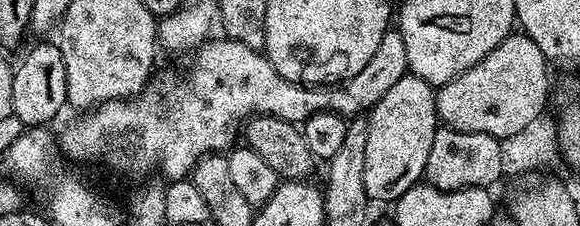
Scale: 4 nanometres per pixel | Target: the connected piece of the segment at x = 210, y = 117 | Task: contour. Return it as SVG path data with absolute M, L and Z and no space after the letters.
M388 29L381 37L377 53L369 57L361 73L338 85L291 83L277 73L266 54L226 37L208 39L194 52L194 59L191 76L176 85L168 107L163 107L162 93L152 89L129 99L101 103L80 114L83 116L58 136L62 154L71 163L104 163L123 175L147 175L159 167L164 180L186 179L202 155L234 148L245 121L253 115L272 115L301 125L313 113L332 111L350 121L370 112L396 81L409 74L405 41L397 29Z

